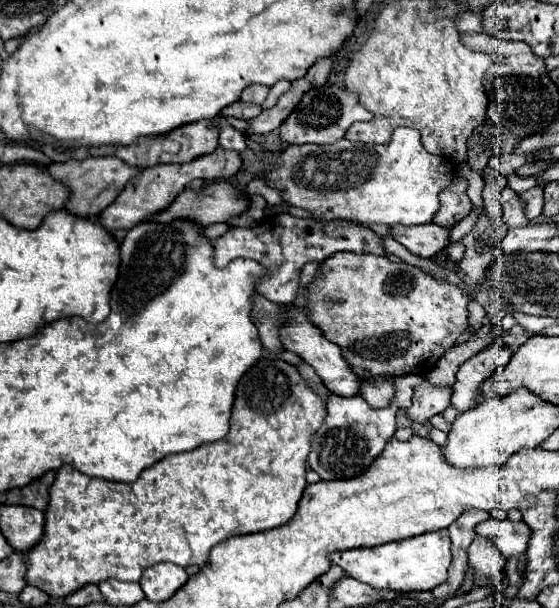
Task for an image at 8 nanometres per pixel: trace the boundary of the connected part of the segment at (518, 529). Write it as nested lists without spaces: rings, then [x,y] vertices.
[[[489,518],[481,522],[475,532],[479,536],[491,538],[505,560],[513,556],[521,556],[527,550],[527,542],[531,538],[531,528],[525,522],[511,522],[511,520],[495,520]]]

